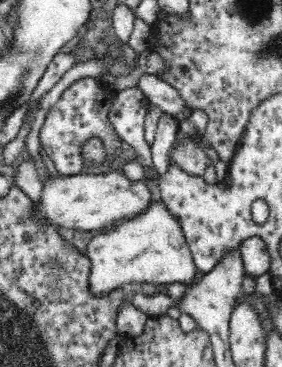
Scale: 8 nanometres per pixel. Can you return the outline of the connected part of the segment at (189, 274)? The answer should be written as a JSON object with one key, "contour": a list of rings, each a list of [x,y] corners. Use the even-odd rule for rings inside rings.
{"contour":[[[154,203],[145,216],[137,221],[126,222],[125,225],[94,233],[87,244],[90,259],[94,260],[92,283],[96,291],[108,290],[119,283],[172,283],[178,282],[190,288],[198,282],[202,274],[194,256],[191,254],[179,227],[172,222],[167,208],[160,203]]]}

